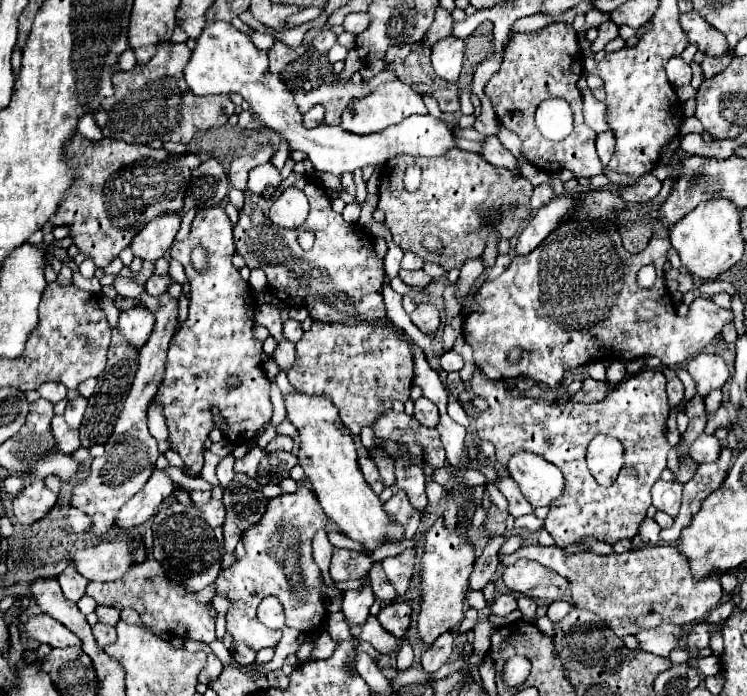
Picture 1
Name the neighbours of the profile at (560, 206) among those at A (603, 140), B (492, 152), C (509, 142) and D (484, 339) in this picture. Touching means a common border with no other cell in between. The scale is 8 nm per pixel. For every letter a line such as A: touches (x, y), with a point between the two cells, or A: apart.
A: apart
B: apart
C: apart
D: touches (550, 232)

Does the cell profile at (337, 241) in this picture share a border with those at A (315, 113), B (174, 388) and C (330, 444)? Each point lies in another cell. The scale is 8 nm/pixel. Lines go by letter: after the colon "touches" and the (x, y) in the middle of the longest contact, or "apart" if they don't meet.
A: apart
B: touches (233, 238)
C: apart

